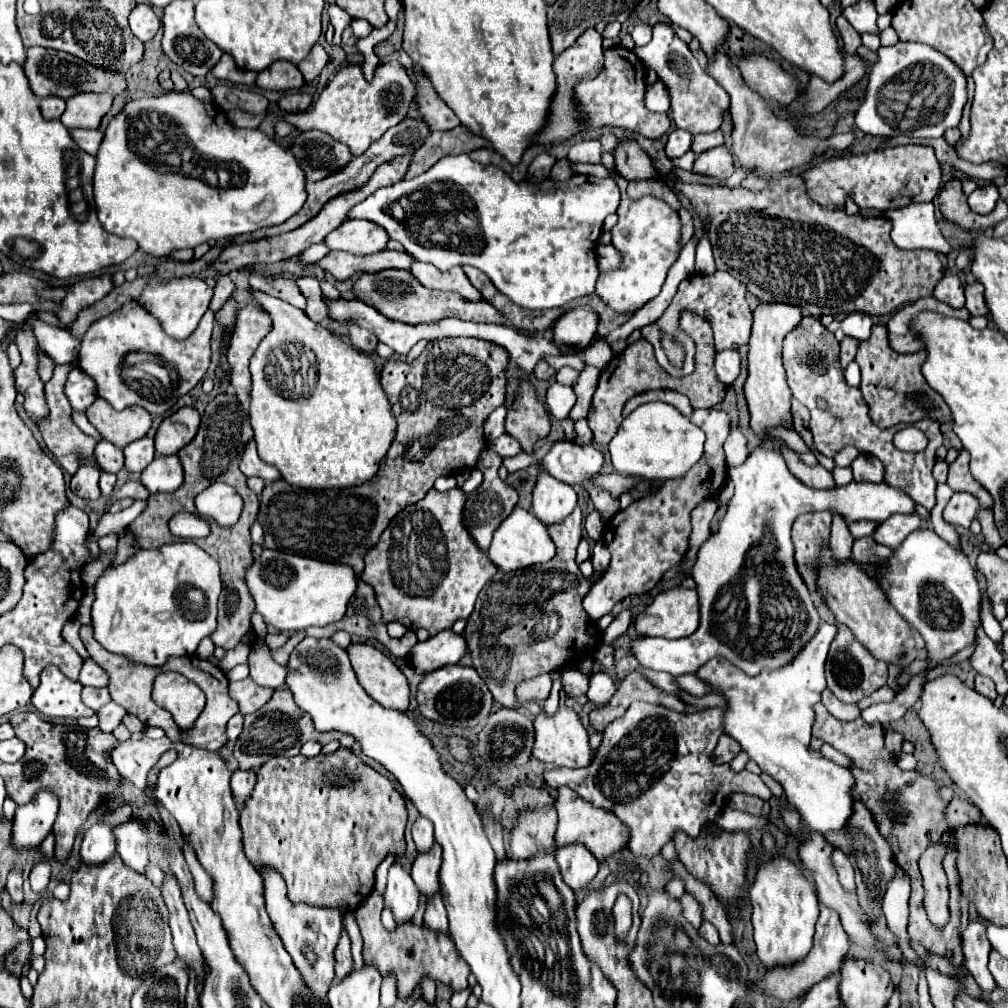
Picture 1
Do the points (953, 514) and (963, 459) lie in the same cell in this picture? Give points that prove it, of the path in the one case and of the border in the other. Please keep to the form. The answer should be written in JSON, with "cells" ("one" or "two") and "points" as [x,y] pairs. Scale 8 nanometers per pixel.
{"cells":"two","points":[[955,492],[971,493],[974,497],[976,497],[976,499],[978,499],[981,508]]}

